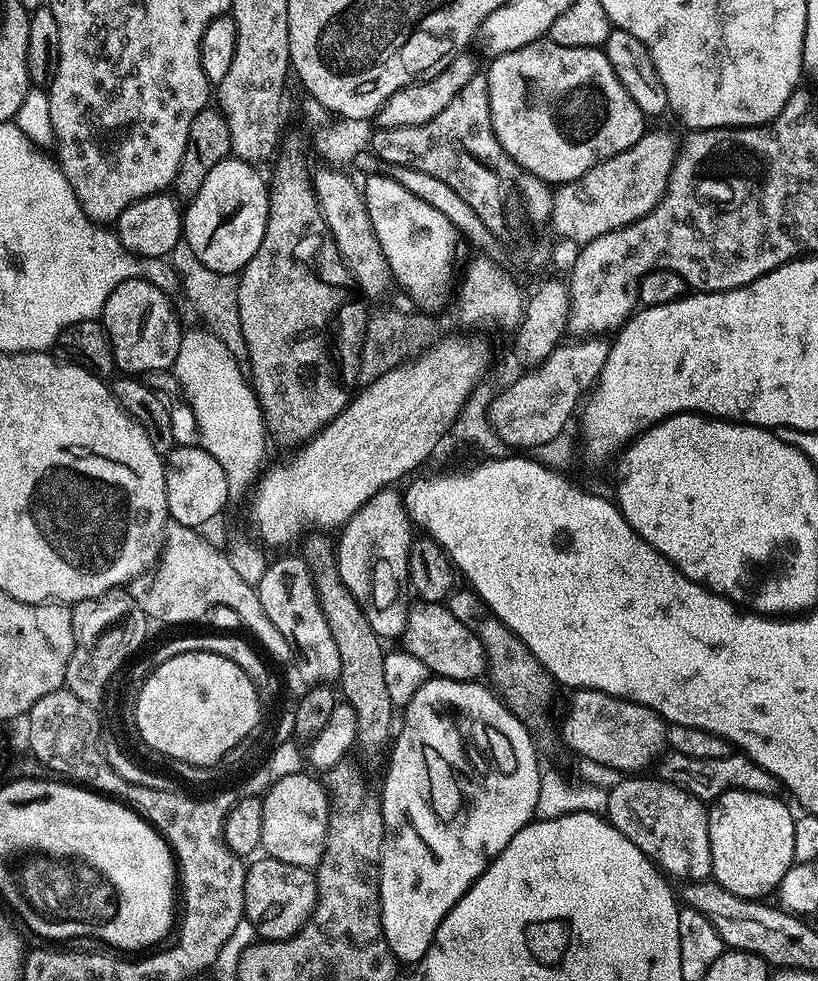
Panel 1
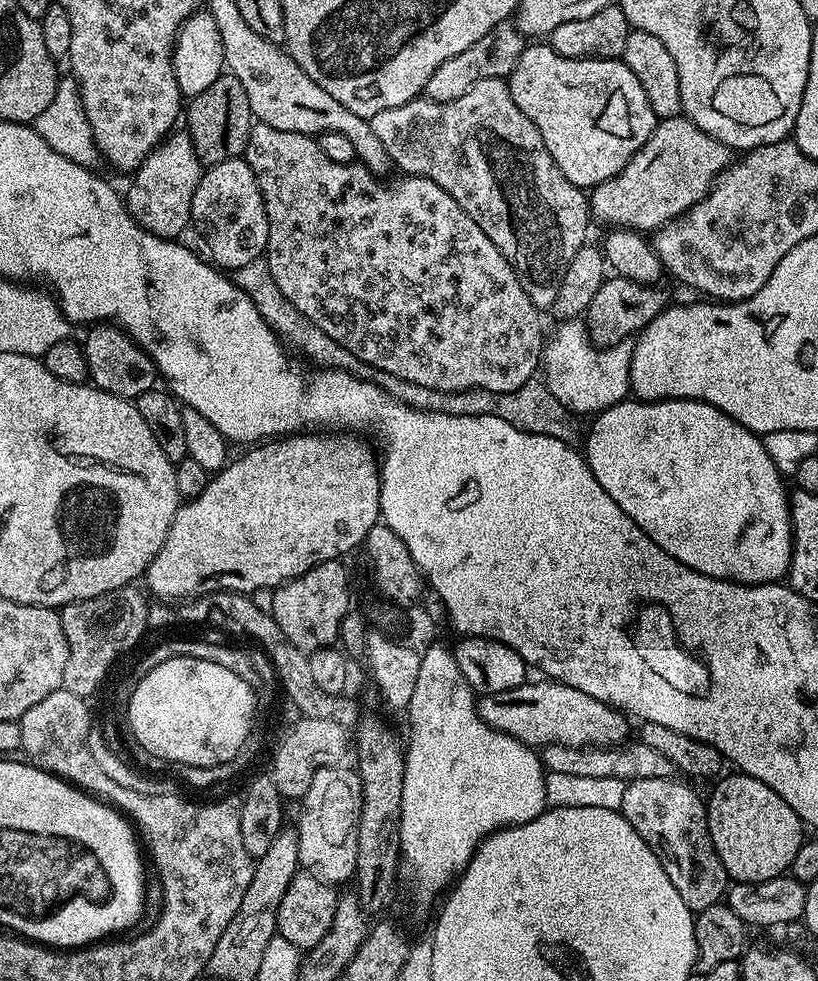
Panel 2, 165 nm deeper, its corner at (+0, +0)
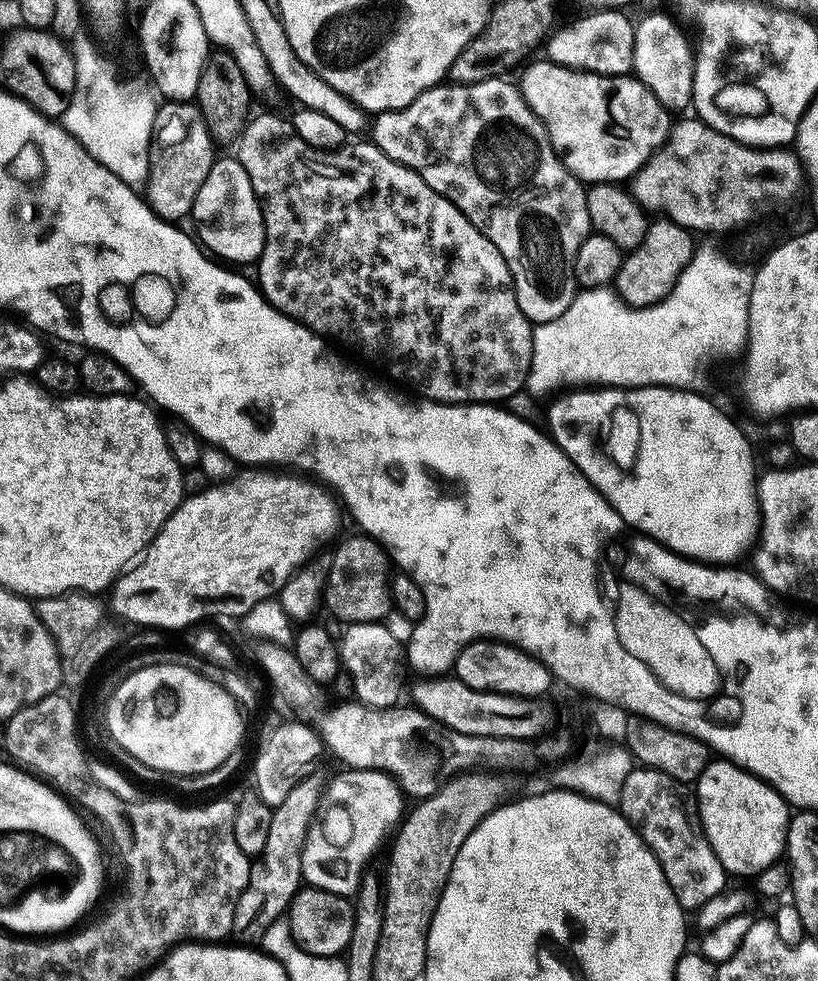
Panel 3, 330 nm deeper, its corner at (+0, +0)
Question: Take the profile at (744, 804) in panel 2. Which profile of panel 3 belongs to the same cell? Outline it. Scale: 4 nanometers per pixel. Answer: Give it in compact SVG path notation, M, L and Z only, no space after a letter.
M709 759L702 774L694 781L694 803L710 842L725 873L754 878L785 855L788 842L790 805L776 789L731 760Z

